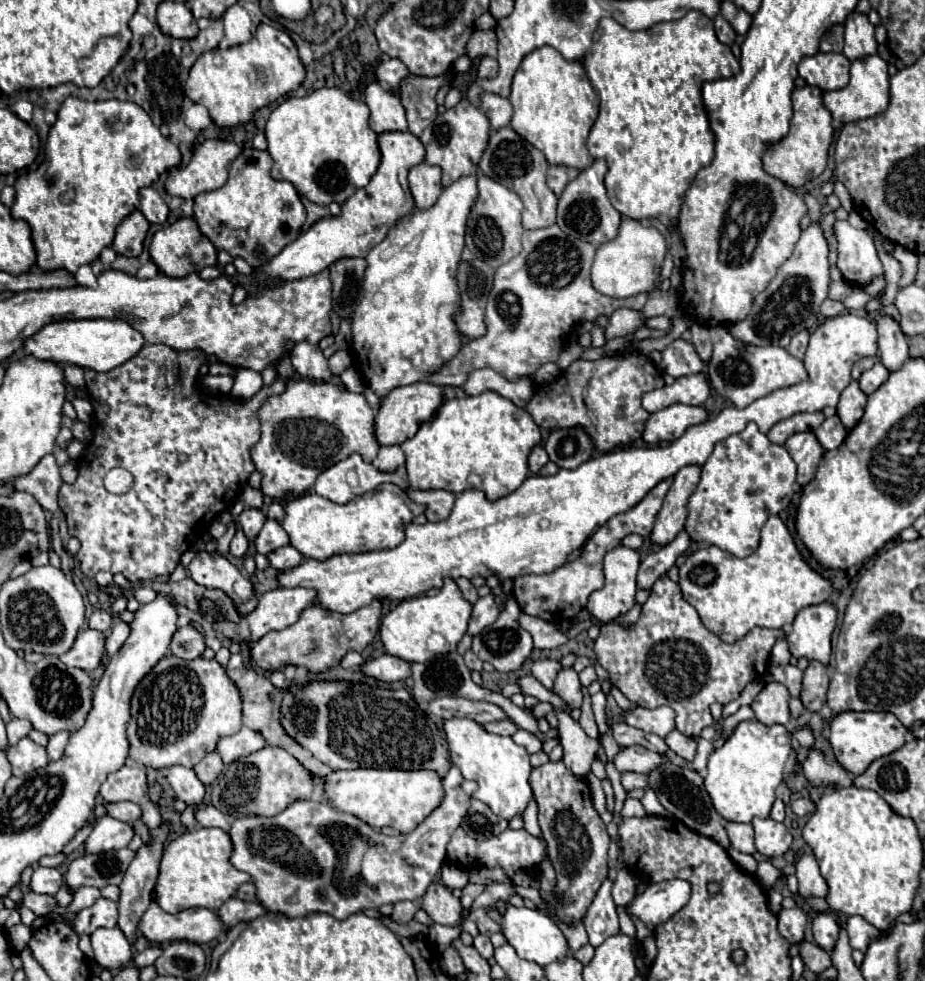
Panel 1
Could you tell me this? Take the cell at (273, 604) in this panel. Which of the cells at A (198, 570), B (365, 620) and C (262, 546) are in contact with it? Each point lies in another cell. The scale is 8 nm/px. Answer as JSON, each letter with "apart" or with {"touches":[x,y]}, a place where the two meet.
{"A":{"touches":[255,607]},"B":{"touches":[288,625]},"C":"apart"}

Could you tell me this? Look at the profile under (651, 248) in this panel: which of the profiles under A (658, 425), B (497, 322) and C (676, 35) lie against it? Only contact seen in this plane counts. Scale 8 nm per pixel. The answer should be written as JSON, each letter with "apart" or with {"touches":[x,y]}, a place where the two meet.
{"A":"apart","B":{"touches":[601,292]},"C":{"touches":[635,218]}}

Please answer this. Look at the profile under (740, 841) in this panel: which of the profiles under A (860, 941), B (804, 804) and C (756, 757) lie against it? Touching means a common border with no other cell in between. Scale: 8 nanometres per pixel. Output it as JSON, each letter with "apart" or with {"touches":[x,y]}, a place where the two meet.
{"A":"apart","B":"apart","C":{"touches":[736,821]}}

